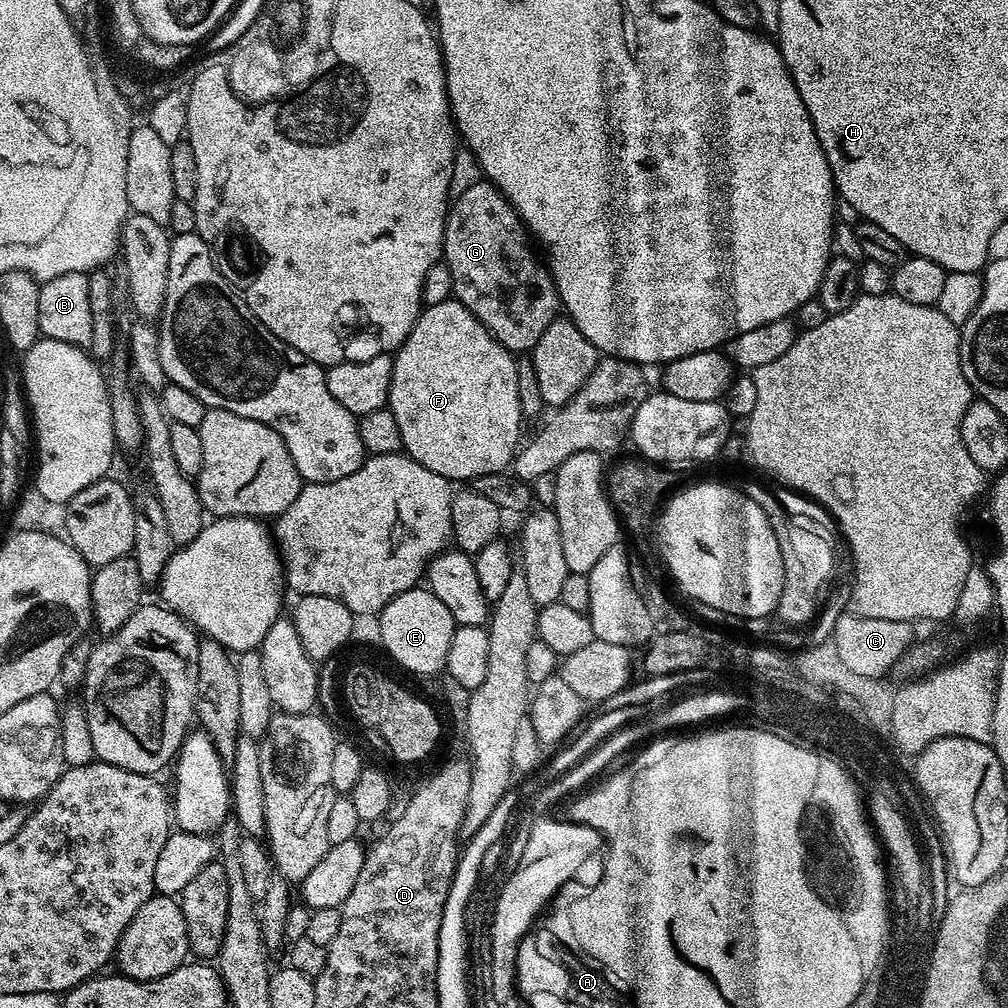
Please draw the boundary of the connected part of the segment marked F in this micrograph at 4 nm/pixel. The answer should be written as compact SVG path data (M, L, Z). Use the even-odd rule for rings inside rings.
M455 298L446 302L438 302L438 306L425 307L414 322L406 342L402 342L402 346L397 348L392 356L392 377L390 378L390 390L388 391L388 402L386 405L398 424L403 451L407 456L414 458L414 462L426 466L426 470L434 470L434 474L442 474L442 478L446 478L449 482L457 482L456 480L471 482L482 474L504 472L511 465L512 458L516 455L518 445L521 443L520 424L522 425L522 417L520 414L520 403L518 402L518 370L516 369L516 361L517 357L505 350L492 337L490 330L486 330L486 326L482 326L482 322L478 322L478 318L474 318L474 314L470 314L470 310L466 310L466 306L462 306Z

